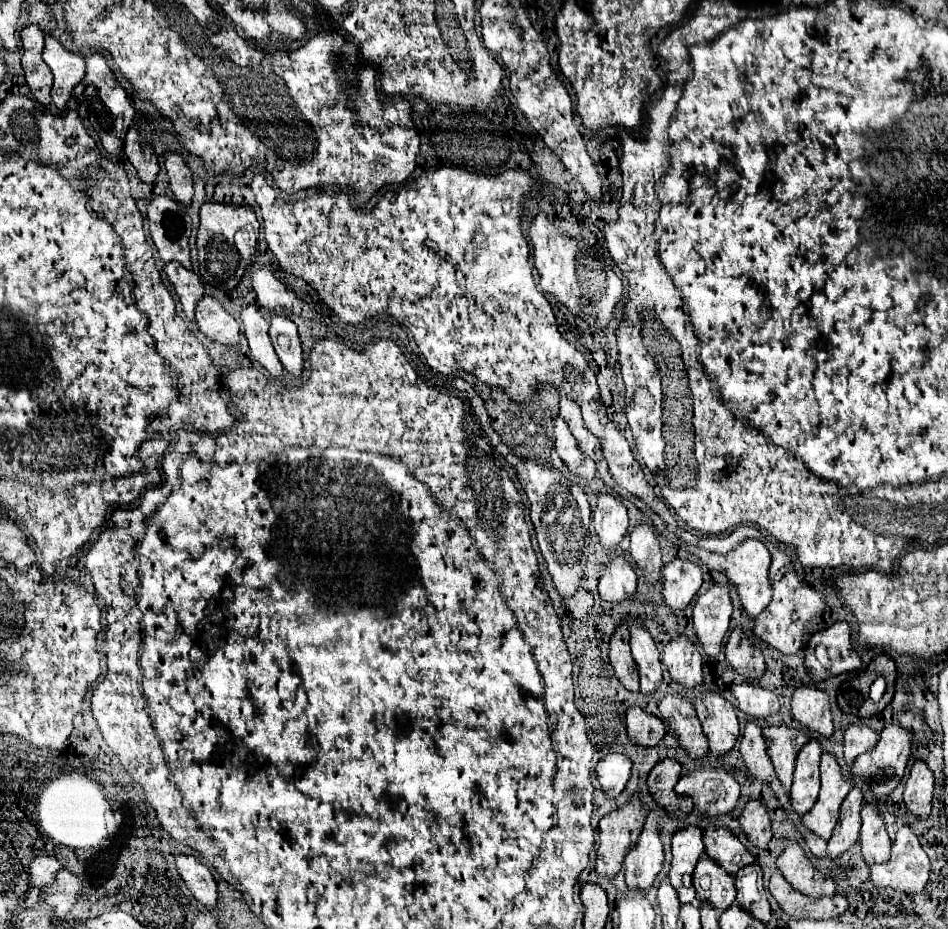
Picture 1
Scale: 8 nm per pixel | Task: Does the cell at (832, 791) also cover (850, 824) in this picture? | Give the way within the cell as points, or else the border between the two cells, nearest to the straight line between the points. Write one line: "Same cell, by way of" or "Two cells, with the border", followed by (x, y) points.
Two cells, with the border (827, 841), (831, 838), (832, 832), (838, 823), (842, 802), (844, 802), (853, 787)

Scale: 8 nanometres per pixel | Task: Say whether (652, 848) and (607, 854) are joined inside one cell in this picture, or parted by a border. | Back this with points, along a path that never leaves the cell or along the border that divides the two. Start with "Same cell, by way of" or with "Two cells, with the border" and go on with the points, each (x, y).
Two cells, with the border (623, 871), (623, 863), (627, 851), (633, 850), (638, 845), (639, 835), (642, 833), (647, 812)

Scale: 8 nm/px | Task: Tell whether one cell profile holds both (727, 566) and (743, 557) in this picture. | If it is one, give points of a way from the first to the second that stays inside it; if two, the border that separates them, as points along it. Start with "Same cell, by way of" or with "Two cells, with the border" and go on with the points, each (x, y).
Same cell, by way of (738, 567)

